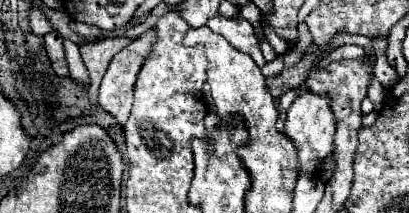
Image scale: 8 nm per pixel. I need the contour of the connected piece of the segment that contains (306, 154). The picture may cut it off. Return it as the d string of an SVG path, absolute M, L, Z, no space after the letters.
M303 94L299 96L289 112L287 112L287 122L285 122L285 136L289 140L293 140L293 144L297 146L297 158L299 158L299 174L311 174L315 176L321 170L323 160L333 154L335 150L335 116L329 108L329 98L327 96L319 96L319 94Z

